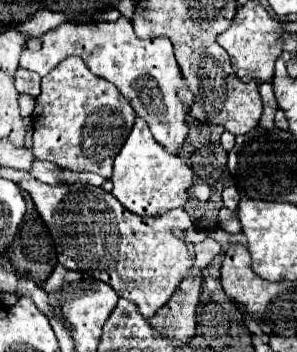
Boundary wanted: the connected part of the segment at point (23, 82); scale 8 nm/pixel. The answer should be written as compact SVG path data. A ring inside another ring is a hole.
M24 68L16 70L16 90L20 94L30 94L36 98L40 94L40 80L42 78L36 72L30 72Z

